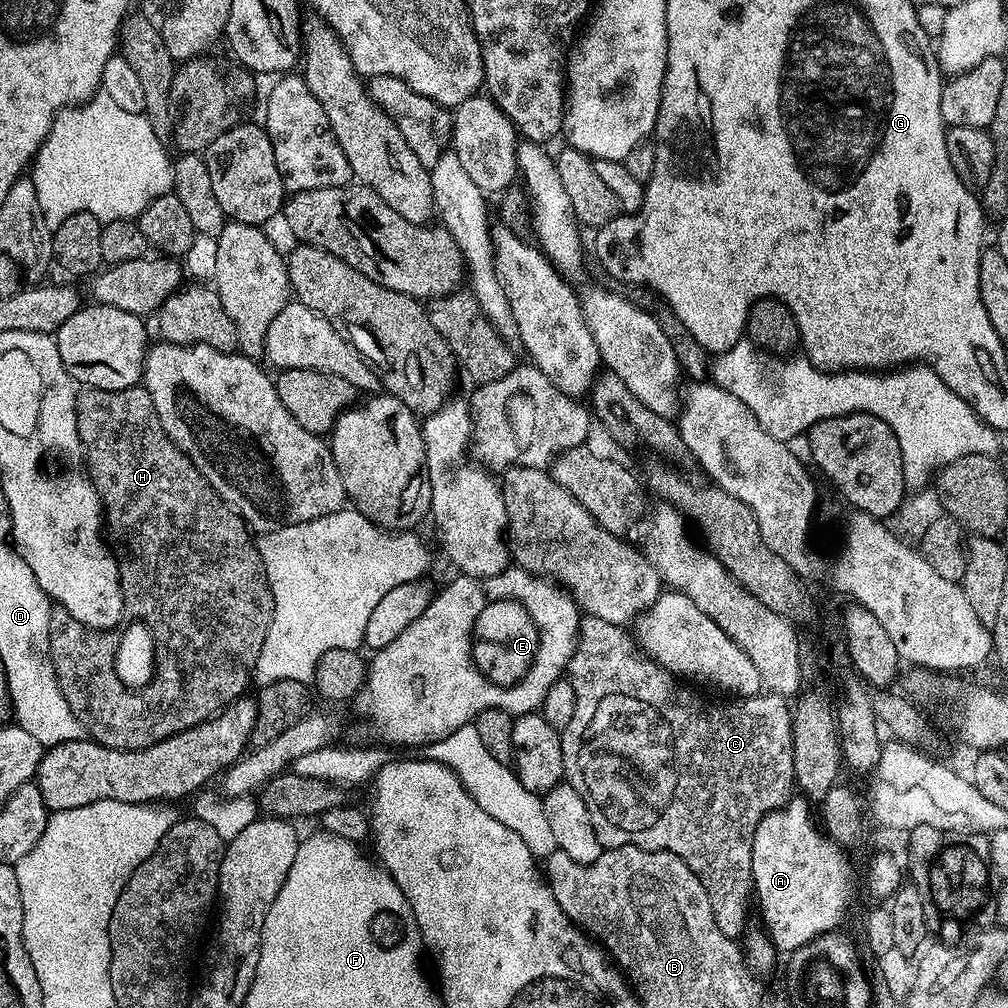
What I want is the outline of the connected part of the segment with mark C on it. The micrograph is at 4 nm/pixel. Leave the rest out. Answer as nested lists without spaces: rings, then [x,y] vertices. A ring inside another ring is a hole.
[[[581,615],[580,617],[580,631],[576,638],[576,651],[573,652],[572,657],[568,660],[568,666],[566,669],[566,679],[568,679],[572,685],[574,686],[574,696],[580,696],[580,708],[574,708],[574,718],[570,718],[570,726],[566,726],[560,732],[560,741],[562,742],[562,754],[568,754],[570,758],[574,756],[574,740],[578,742],[578,738],[580,738],[580,734],[582,734],[582,730],[584,730],[584,726],[588,724],[588,720],[590,720],[590,716],[594,716],[594,722],[596,722],[596,726],[592,726],[592,734],[598,734],[598,738],[596,738],[596,746],[594,744],[590,744],[586,750],[584,750],[584,756],[582,756],[582,760],[584,760],[584,768],[588,768],[588,776],[600,776],[600,780],[588,780],[588,786],[590,786],[590,790],[592,790],[592,794],[596,796],[596,800],[600,802],[598,806],[598,810],[604,810],[604,808],[616,808],[616,804],[612,804],[612,800],[608,800],[608,804],[604,804],[604,796],[616,796],[616,792],[632,792],[632,788],[656,788],[656,792],[644,792],[644,796],[652,796],[652,800],[660,800],[660,804],[668,804],[668,800],[672,800],[672,804],[676,804],[676,812],[668,812],[666,814],[666,818],[670,818],[670,822],[672,820],[686,820],[686,822],[690,822],[690,824],[686,824],[686,826],[676,826],[676,828],[668,828],[668,820],[662,820],[662,826],[666,824],[666,828],[656,828],[649,827],[649,829],[645,829],[645,831],[639,832],[627,832],[626,830],[620,828],[620,826],[615,825],[611,821],[611,818],[607,818],[607,815],[601,815],[601,813],[597,811],[590,810],[588,811],[590,814],[590,821],[592,821],[594,830],[597,832],[597,840],[601,843],[601,846],[604,850],[609,848],[621,848],[622,846],[626,846],[627,844],[633,844],[634,846],[638,846],[639,848],[645,848],[646,850],[650,850],[651,852],[672,852],[678,858],[682,858],[686,862],[686,866],[690,866],[690,870],[694,870],[694,874],[698,878],[698,882],[702,882],[702,886],[706,890],[706,894],[710,898],[710,906],[714,910],[714,922],[718,922],[718,930],[722,930],[722,934],[724,936],[730,936],[733,938],[739,937],[739,932],[744,928],[744,915],[748,912],[748,900],[750,904],[750,897],[753,895],[754,889],[752,887],[752,847],[754,846],[754,834],[756,833],[756,828],[762,822],[762,818],[766,815],[767,812],[772,812],[776,808],[781,808],[782,805],[787,804],[790,797],[794,792],[794,785],[796,783],[796,775],[794,774],[794,750],[792,749],[792,713],[790,711],[790,704],[785,697],[777,696],[775,694],[761,694],[759,696],[745,696],[743,698],[733,699],[731,702],[733,704],[723,704],[722,701],[716,700],[703,700],[702,697],[699,696],[696,692],[691,692],[689,685],[687,683],[681,682],[677,677],[673,676],[671,672],[668,672],[663,668],[660,664],[656,663],[654,660],[650,660],[645,658],[635,639],[631,635],[628,636],[623,627],[621,625],[615,624],[614,622],[606,622],[602,618],[594,618],[593,616]],[[612,772],[624,772],[624,776],[616,776],[616,780],[612,780]],[[620,780],[632,780],[632,788],[620,788]]]

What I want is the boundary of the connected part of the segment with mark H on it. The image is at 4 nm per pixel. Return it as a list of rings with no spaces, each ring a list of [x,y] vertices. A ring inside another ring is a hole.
[[[137,386],[135,388],[127,388],[126,390],[102,390],[101,388],[86,388],[81,387],[76,394],[76,421],[78,422],[78,430],[80,431],[80,442],[83,444],[85,448],[85,467],[86,471],[89,475],[89,479],[91,480],[92,484],[96,488],[96,492],[100,496],[102,510],[104,513],[104,520],[106,523],[106,528],[110,530],[110,534],[112,536],[112,540],[110,539],[111,545],[114,549],[114,555],[117,560],[117,564],[119,566],[119,576],[120,576],[120,589],[123,592],[123,602],[125,613],[135,621],[139,621],[142,624],[147,625],[148,629],[151,631],[154,645],[155,645],[155,658],[156,658],[156,665],[155,665],[155,672],[152,676],[152,680],[149,681],[147,685],[145,685],[142,689],[135,689],[135,688],[128,688],[126,685],[123,684],[122,681],[119,680],[118,674],[115,673],[115,643],[116,638],[113,633],[110,632],[99,632],[97,629],[87,629],[84,624],[79,623],[74,617],[61,608],[53,609],[51,614],[50,626],[47,628],[47,634],[45,636],[46,641],[46,652],[48,648],[48,652],[52,655],[52,661],[50,661],[50,667],[53,672],[56,674],[56,683],[60,685],[60,689],[62,690],[62,694],[66,698],[66,706],[70,706],[70,710],[74,714],[74,718],[78,718],[78,722],[80,725],[83,726],[85,733],[91,739],[95,740],[96,743],[101,744],[102,746],[106,746],[107,748],[122,748],[126,752],[139,752],[141,748],[149,748],[150,746],[154,746],[158,742],[162,742],[166,738],[170,738],[173,736],[175,732],[181,732],[182,730],[190,730],[194,726],[198,726],[203,720],[209,719],[213,716],[217,716],[224,708],[227,708],[229,704],[233,704],[236,699],[240,696],[245,695],[249,691],[248,689],[248,680],[250,684],[250,677],[253,675],[256,663],[258,662],[258,654],[262,654],[262,642],[266,642],[266,634],[270,630],[270,626],[272,625],[272,615],[274,614],[274,602],[272,601],[272,588],[268,584],[268,575],[266,574],[264,563],[262,562],[262,558],[260,557],[260,549],[258,547],[257,541],[254,539],[253,533],[250,531],[247,524],[244,523],[244,520],[232,507],[226,503],[218,492],[212,489],[210,486],[210,482],[206,482],[206,478],[195,468],[192,463],[190,462],[190,458],[184,454],[184,451],[177,446],[167,436],[164,432],[164,427],[160,425],[160,419],[158,418],[158,414],[154,410],[154,402],[152,401],[152,395],[148,393],[148,391],[142,387]]]

